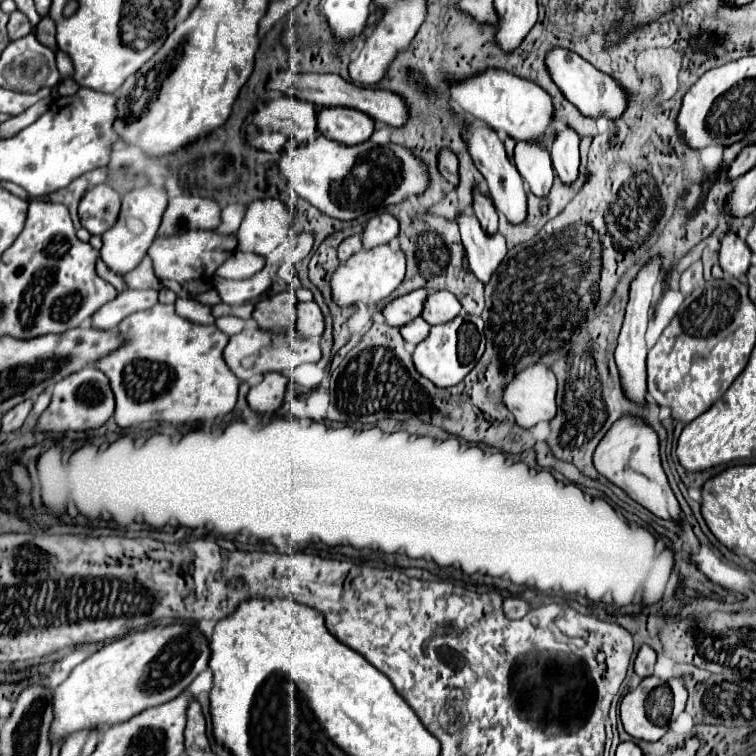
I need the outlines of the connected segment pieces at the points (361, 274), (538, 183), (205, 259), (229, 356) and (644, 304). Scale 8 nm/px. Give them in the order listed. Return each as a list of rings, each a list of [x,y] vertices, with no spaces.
[[[381,244],[371,250],[361,250],[343,262],[331,278],[333,300],[339,306],[349,304],[377,304],[387,298],[405,278],[405,252],[393,244]]]
[[[517,142],[513,162],[531,192],[535,196],[547,196],[555,178],[549,150],[539,142]]]
[[[191,230],[179,236],[157,238],[147,254],[153,260],[157,278],[169,278],[183,284],[203,276],[213,278],[215,270],[231,256],[235,248],[237,248],[237,236],[219,236],[215,230]]]
[[[247,328],[247,330],[229,338],[229,344],[225,346],[225,352],[223,352],[223,360],[239,380],[247,382],[255,376],[261,376],[263,372],[271,372],[271,370],[291,372],[301,364],[319,362],[321,348],[319,348],[319,344],[315,344],[311,340],[299,340],[299,344],[295,344],[293,340],[287,340],[287,336],[279,336],[277,332]]]
[[[653,256],[643,264],[639,274],[633,278],[631,288],[629,288],[629,302],[627,302],[625,322],[623,322],[623,328],[621,328],[621,334],[619,334],[619,344],[615,348],[615,364],[619,368],[619,380],[621,380],[623,392],[631,402],[637,402],[641,406],[647,404],[647,384],[645,384],[647,344],[645,344],[645,330],[647,330],[647,320],[649,320],[649,308],[651,308],[651,304],[655,302],[655,296],[657,296],[661,266],[663,266],[663,258]]]

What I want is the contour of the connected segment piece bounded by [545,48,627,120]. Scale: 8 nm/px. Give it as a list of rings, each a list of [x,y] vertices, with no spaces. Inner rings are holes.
[[[551,48],[545,56],[545,66],[547,72],[551,76],[551,80],[555,82],[555,86],[561,90],[561,94],[583,114],[583,116],[597,116],[597,114],[605,114],[607,118],[619,118],[627,106],[625,102],[625,90],[611,80],[611,76],[599,72],[593,68],[593,64],[589,64],[587,60],[583,60],[579,54],[567,50],[567,48]]]

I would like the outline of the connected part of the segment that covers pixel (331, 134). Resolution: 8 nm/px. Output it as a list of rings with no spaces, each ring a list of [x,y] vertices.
[[[343,106],[319,108],[317,112],[319,134],[341,144],[359,144],[373,134],[373,120],[355,110]]]

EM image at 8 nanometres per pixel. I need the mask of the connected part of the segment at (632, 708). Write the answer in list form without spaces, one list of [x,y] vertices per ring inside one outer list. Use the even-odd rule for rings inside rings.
[[[649,676],[643,678],[641,684],[637,688],[633,688],[631,692],[627,692],[621,700],[621,722],[625,732],[635,738],[635,740],[647,740],[647,742],[657,742],[659,738],[663,738],[667,734],[667,728],[663,726],[655,726],[645,712],[645,702],[647,696],[653,688],[657,688],[661,684],[661,680],[657,676]]]

